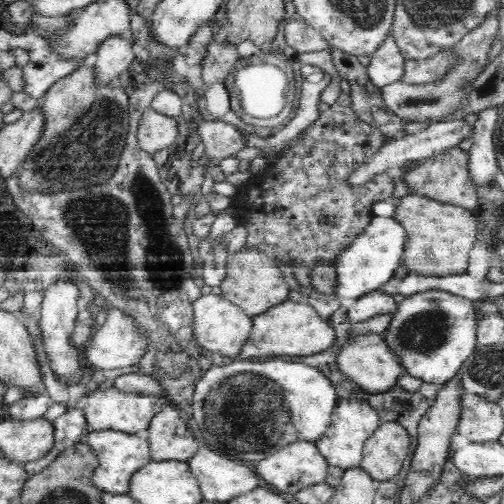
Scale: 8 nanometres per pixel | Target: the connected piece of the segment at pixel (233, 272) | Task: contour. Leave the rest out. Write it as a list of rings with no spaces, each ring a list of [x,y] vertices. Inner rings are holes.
[[[243,248],[237,254],[229,256],[225,279],[219,284],[222,296],[232,304],[239,306],[248,316],[266,312],[270,307],[288,299],[290,286],[284,281],[281,268],[264,252],[254,248]]]

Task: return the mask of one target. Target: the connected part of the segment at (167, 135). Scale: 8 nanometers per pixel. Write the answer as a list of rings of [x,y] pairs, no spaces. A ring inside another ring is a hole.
[[[152,108],[142,114],[137,130],[140,149],[154,154],[170,146],[178,136],[176,117],[166,116]]]

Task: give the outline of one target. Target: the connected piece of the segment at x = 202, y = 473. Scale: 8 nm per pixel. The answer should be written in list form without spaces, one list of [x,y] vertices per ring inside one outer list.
[[[199,445],[196,454],[188,460],[192,474],[208,502],[227,503],[232,498],[258,488],[258,476],[242,462]]]

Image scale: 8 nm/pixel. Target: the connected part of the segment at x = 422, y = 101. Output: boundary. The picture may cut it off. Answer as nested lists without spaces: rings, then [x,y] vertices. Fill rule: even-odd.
[[[496,11],[484,19],[474,31],[468,32],[463,36],[462,40],[452,47],[454,55],[456,55],[456,64],[452,66],[452,70],[436,80],[436,82],[424,82],[424,84],[406,84],[401,80],[386,84],[380,88],[382,98],[386,106],[401,119],[404,118],[407,122],[440,122],[450,113],[465,107],[468,102],[468,95],[462,91],[462,87],[469,82],[477,79],[477,76],[488,66],[488,52],[495,39],[499,29],[499,15]]]

